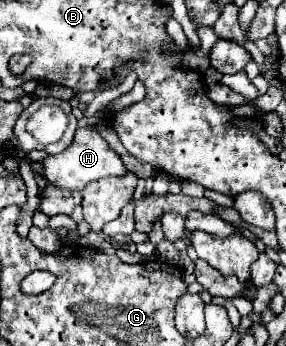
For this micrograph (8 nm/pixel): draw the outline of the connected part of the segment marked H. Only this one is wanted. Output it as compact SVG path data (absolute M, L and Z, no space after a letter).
M82 127L76 129L74 141L72 145L62 151L60 155L52 155L48 159L42 161L44 163L44 173L48 183L66 187L66 189L78 189L82 191L88 183L102 179L102 177L110 177L110 175L124 175L126 167L122 163L122 159L110 149L110 145L100 137L100 133L96 131L96 127Z

